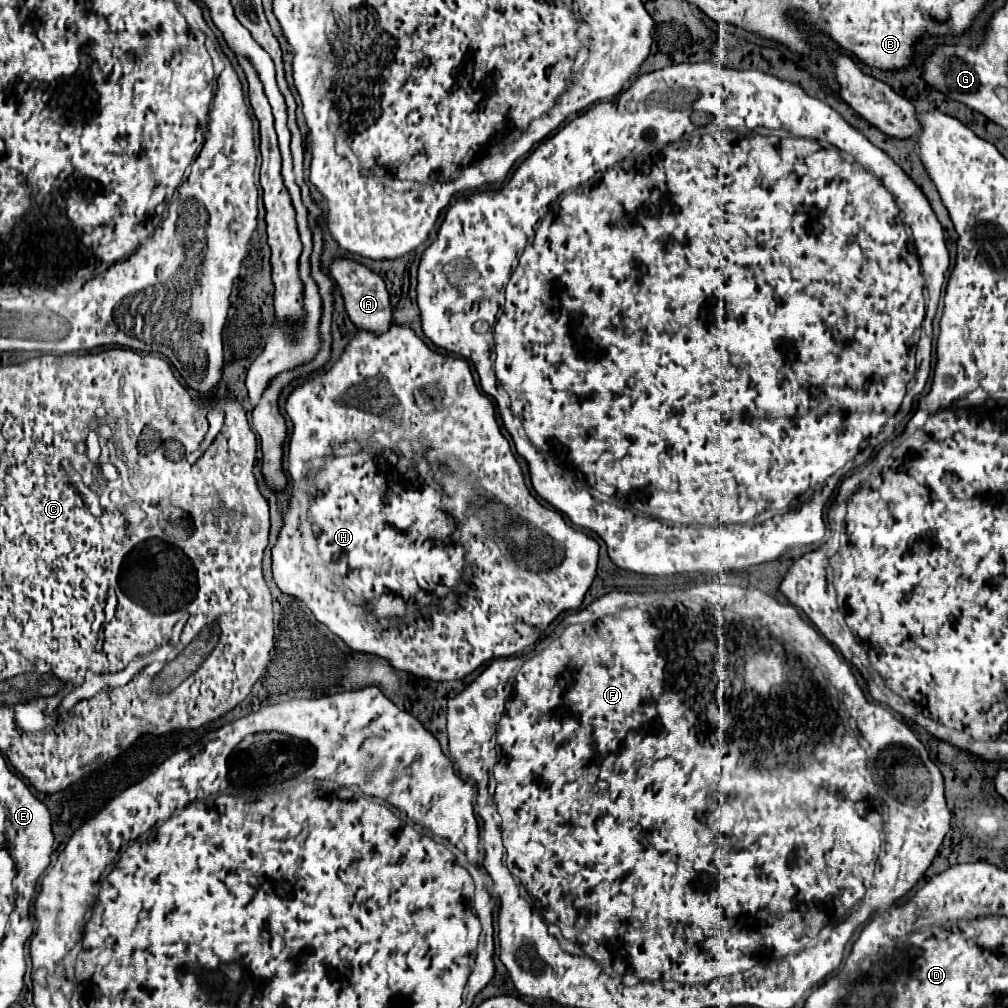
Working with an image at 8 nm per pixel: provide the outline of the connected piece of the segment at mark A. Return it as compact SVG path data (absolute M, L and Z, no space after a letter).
M333 259L329 265L329 275L335 279L335 283L341 291L343 303L345 303L345 311L357 329L367 329L367 331L379 333L379 331L387 331L387 327L391 327L389 293L385 289L383 279L377 273L373 273L371 269L367 269L365 265L353 261L353 259Z

